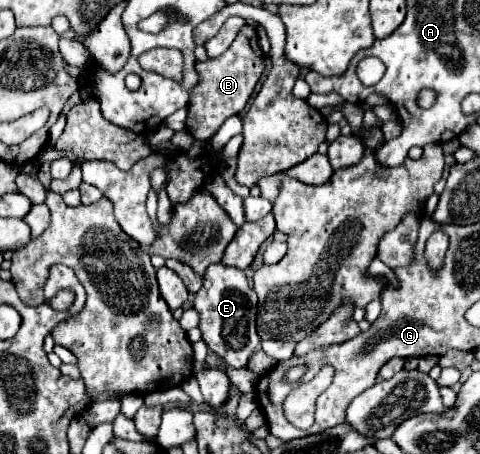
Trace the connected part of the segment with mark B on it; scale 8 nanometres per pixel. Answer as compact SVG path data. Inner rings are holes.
M243 26L239 30L237 38L233 40L233 44L227 48L227 52L223 52L219 58L213 58L211 62L209 60L197 62L195 70L199 74L199 82L189 92L187 130L193 134L195 140L207 142L229 116L239 114L245 108L257 80L261 78L261 74L265 70L265 60L263 60L263 52L257 44L255 28Z

